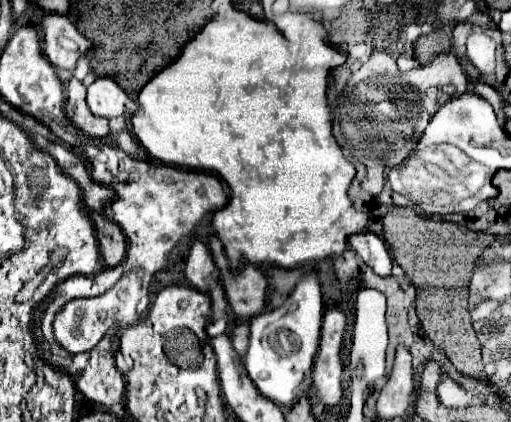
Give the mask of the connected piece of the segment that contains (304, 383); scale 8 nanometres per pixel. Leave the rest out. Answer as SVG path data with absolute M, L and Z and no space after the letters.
M304 274L304 278L296 284L292 294L286 298L286 302L280 308L272 312L262 312L260 316L254 316L254 320L250 320L250 346L244 366L262 396L270 398L276 404L292 406L296 402L296 396L302 396L310 390L312 364L320 340L320 326L322 326L322 294L316 274Z

